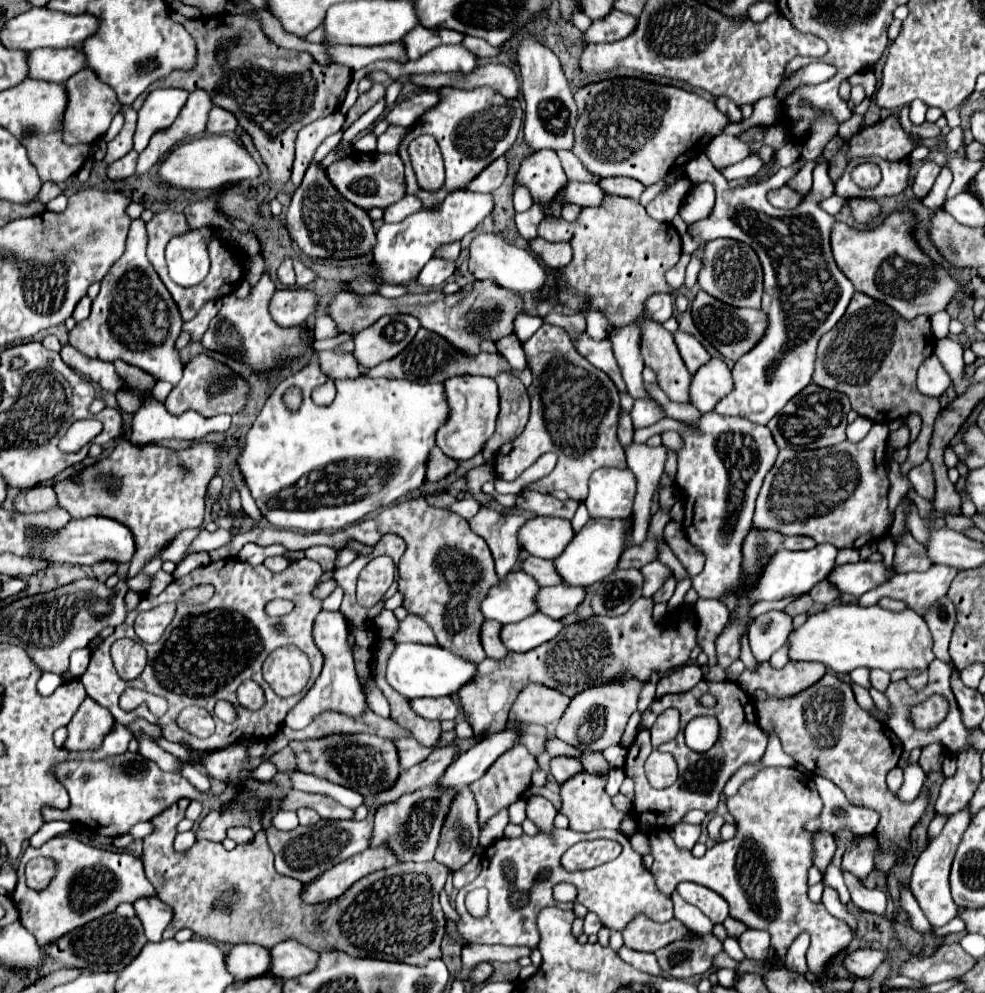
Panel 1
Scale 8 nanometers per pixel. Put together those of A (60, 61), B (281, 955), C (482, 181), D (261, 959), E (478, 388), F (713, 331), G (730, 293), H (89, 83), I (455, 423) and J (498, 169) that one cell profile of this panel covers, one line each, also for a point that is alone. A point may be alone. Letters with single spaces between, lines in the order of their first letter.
A
B
C J
D
E I
F
G
H

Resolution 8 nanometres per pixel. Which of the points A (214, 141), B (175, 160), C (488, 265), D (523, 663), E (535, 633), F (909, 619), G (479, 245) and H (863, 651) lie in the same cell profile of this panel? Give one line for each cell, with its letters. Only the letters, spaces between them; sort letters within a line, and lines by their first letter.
A B
C G
D
E
F H

